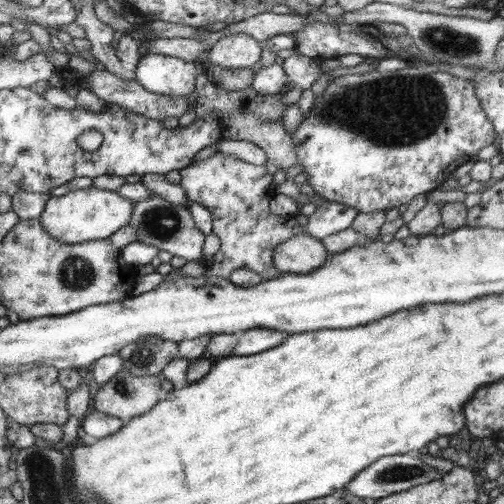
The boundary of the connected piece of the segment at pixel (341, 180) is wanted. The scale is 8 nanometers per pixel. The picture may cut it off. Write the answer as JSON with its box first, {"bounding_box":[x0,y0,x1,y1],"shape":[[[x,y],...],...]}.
{"bounding_box":[292,66,497,213],"shape":[[[411,66],[396,71],[368,71],[363,74],[349,74],[336,77],[330,80],[328,87],[319,98],[314,98],[314,104],[309,113],[300,123],[300,127],[292,142],[297,154],[297,164],[304,166],[308,174],[308,182],[313,186],[316,194],[319,194],[326,201],[339,202],[340,204],[356,209],[359,213],[373,213],[376,211],[388,211],[391,208],[398,208],[401,204],[409,202],[418,194],[431,193],[439,189],[455,170],[465,162],[471,161],[472,156],[476,157],[478,151],[490,144],[497,145],[497,132],[494,125],[488,120],[484,109],[476,96],[475,82],[472,79],[453,76],[446,71],[426,70],[423,66]]]}

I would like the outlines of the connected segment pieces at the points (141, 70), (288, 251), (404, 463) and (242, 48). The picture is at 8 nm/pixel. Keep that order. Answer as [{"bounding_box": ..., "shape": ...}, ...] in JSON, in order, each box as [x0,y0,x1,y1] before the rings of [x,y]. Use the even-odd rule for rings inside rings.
[{"bounding_box":[134,53,200,98],"shape":[[[147,53],[134,72],[135,81],[148,92],[172,98],[190,98],[200,74],[196,63],[173,56]]]},{"bounding_box":[273,232,326,273],"shape":[[[306,232],[274,247],[273,263],[282,273],[308,273],[317,271],[326,256],[325,244]]]},{"bounding_box":[345,455,446,501],"shape":[[[406,455],[384,456],[376,463],[370,464],[370,467],[360,472],[357,478],[345,488],[346,491],[356,498],[368,498],[378,501],[392,496],[396,492],[410,490],[410,488],[417,487],[420,484],[444,478],[446,473],[440,473],[438,469],[432,465],[425,464],[420,458],[410,458],[410,456]]]},{"bounding_box":[207,35,262,70],"shape":[[[227,35],[218,39],[209,50],[207,66],[221,66],[228,70],[252,68],[260,60],[262,49],[261,42],[248,35]]]}]

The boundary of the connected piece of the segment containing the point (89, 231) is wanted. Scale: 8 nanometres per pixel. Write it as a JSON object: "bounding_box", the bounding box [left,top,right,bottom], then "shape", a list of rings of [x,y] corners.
{"bounding_box":[39,186,134,244],"shape":[[[94,186],[74,190],[61,197],[50,197],[39,216],[50,236],[65,244],[80,244],[94,240],[105,240],[120,231],[132,218],[134,202],[122,198],[116,191],[100,190]]]}

